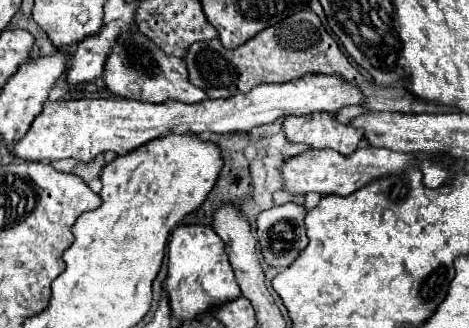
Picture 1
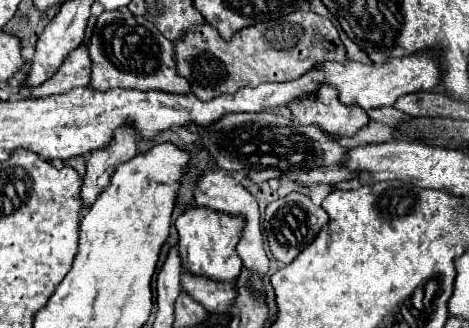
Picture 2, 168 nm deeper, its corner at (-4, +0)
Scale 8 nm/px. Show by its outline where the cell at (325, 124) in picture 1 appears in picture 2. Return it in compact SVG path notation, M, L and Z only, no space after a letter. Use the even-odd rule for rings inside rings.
M322 83L316 93L292 101L290 109L300 125L318 125L334 137L352 137L370 121L362 107L338 103L338 91L328 83Z

